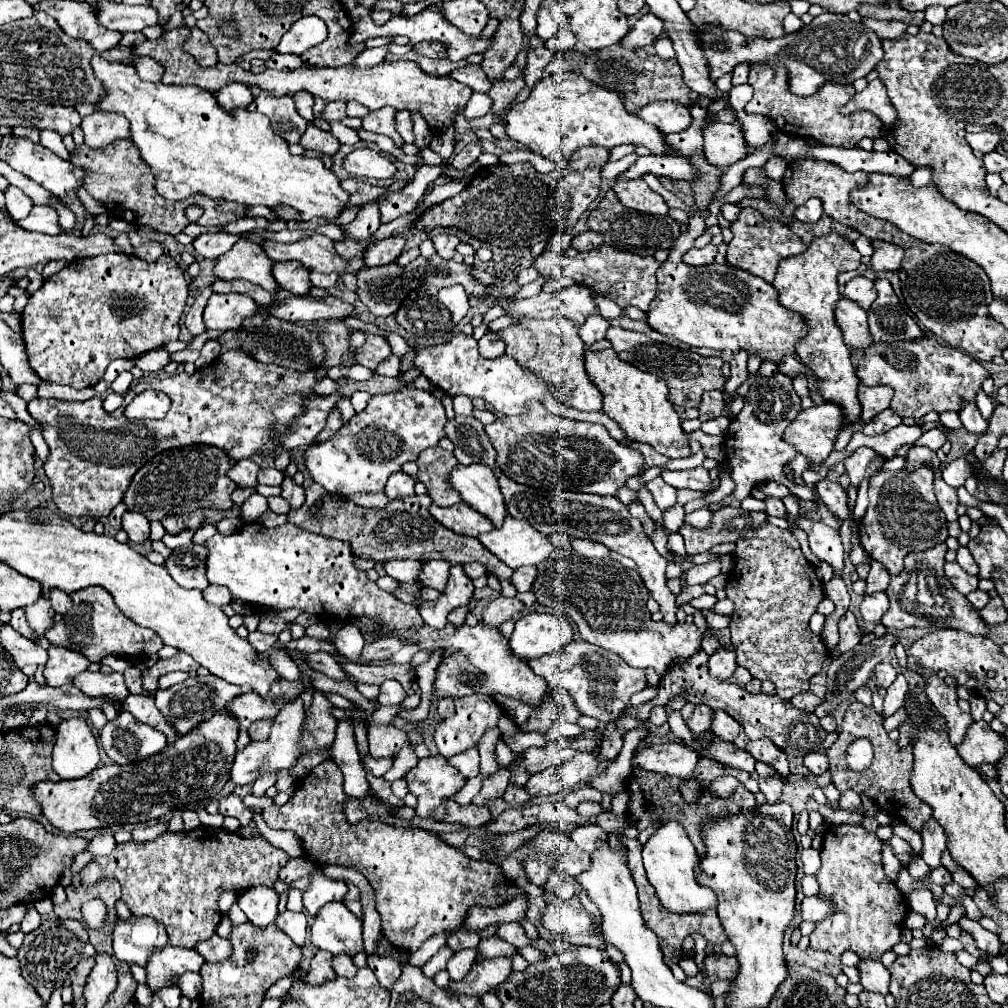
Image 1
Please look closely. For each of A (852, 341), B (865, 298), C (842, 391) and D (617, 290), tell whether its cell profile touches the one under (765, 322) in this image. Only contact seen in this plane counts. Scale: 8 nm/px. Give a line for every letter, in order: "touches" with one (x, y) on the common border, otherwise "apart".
A: apart
B: apart
C: touches (792, 311)
D: touches (657, 287)

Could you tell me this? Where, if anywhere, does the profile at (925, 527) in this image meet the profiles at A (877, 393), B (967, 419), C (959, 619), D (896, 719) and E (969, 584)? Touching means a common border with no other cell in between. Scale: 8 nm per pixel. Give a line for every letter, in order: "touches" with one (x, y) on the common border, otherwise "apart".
A: apart
B: apart
C: touches (915, 551)
D: apart
E: apart

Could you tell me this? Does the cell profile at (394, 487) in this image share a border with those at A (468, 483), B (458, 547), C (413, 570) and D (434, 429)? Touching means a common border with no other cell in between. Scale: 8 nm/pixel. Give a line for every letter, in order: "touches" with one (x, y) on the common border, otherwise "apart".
A: apart
B: touches (403, 497)
C: apart
D: touches (388, 477)

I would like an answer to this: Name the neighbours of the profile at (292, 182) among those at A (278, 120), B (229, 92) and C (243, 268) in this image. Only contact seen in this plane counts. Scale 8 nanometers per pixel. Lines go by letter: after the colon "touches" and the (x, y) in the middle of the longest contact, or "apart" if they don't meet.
A: touches (270, 124)
B: touches (222, 107)
C: apart

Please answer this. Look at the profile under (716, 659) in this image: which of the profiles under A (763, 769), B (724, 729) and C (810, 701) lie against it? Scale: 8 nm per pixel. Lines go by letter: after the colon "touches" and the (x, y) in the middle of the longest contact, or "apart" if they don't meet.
A: apart
B: apart
C: apart

